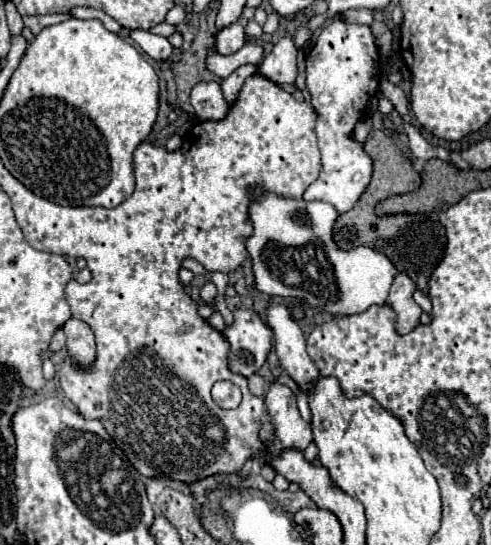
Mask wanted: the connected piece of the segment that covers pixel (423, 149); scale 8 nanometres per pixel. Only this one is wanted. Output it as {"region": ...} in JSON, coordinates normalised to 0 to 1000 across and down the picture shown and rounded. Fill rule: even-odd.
{"region":[[[821,224],[821,235],[825,235],[829,250],[833,250],[837,279],[841,279],[841,286],[845,286],[849,294],[870,297],[870,294],[878,294],[878,290],[894,290],[894,294],[902,294],[902,297],[914,297],[914,301],[919,301],[914,279],[910,279],[906,272],[886,272],[886,268],[878,268],[874,261],[866,261],[866,257],[862,257],[862,250],[853,246],[853,239],[849,239],[841,228],[833,228],[833,224]]]}

